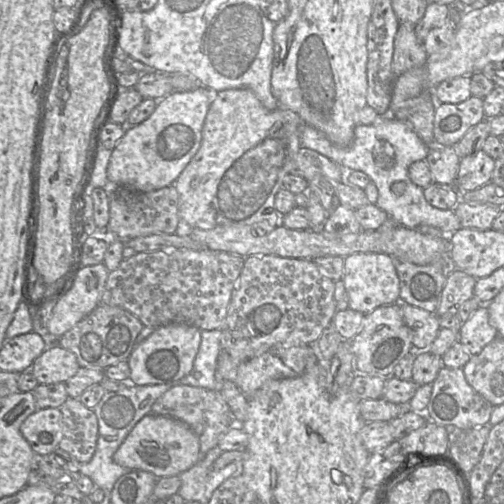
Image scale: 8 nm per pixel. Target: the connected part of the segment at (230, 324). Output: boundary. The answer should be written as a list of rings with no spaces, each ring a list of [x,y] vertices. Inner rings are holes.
[[[277,255],[245,257],[242,271],[235,282],[226,318],[219,328],[221,350],[227,352],[235,362],[244,362],[260,356],[275,345],[314,345],[337,311],[334,291],[335,282],[324,276],[312,259]]]

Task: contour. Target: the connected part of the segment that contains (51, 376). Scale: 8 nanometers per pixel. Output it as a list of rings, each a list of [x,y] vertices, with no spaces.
[[[58,344],[49,345],[30,371],[39,384],[54,384],[72,378],[80,369],[76,356]]]

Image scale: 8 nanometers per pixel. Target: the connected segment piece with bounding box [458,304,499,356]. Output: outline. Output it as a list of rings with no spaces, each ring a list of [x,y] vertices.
[[[487,304],[481,305],[473,315],[462,323],[458,341],[473,356],[498,337],[498,333],[489,323]]]

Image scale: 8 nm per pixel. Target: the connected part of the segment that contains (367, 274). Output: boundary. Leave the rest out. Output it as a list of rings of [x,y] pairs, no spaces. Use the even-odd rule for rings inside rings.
[[[354,253],[344,257],[342,282],[348,294],[349,309],[366,315],[381,306],[400,302],[400,282],[392,257],[385,253]]]

